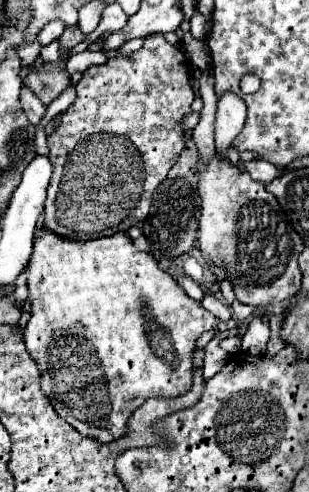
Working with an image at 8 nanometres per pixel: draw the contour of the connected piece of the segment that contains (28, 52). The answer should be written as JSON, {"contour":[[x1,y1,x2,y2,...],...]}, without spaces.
{"contour":[[35,40,33,44,25,44,25,46,21,46,21,48,19,48,19,62,31,66,33,60,39,56,39,50,41,50,41,44,39,44,37,40]]}

